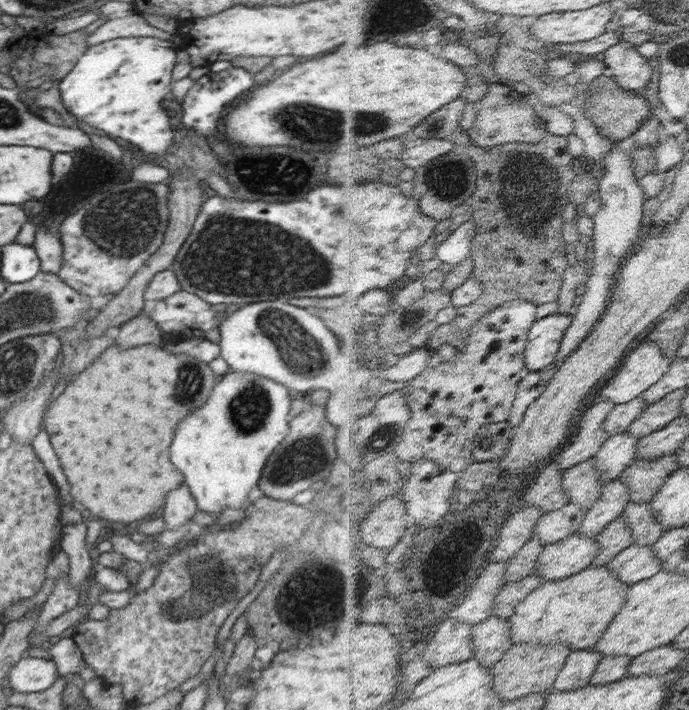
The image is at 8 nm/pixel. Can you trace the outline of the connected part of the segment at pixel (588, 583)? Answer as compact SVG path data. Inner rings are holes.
M609 565L604 566L592 566L588 567L584 572L577 574L576 576L571 576L570 578L565 577L564 580L551 580L550 582L544 583L540 588L537 588L534 592L531 592L528 595L528 598L520 604L516 609L516 614L511 618L511 631L512 639L514 644L528 643L535 646L539 644L560 644L561 642L567 642L573 646L574 650L588 650L593 649L599 642L607 635L607 630L611 627L611 624L614 622L616 615L627 606L628 602L628 593L633 587L632 584L626 584L623 580L619 579L619 576L615 572L611 571Z

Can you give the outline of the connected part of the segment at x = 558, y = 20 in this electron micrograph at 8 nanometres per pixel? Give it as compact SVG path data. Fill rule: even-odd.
M609 1L588 10L553 12L541 16L531 32L543 42L584 42L606 34L610 20L618 15L612 1Z

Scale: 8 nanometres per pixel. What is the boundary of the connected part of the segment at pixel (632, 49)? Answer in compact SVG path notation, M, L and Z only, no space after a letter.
M621 41L620 44L612 46L604 53L603 59L607 66L613 69L613 74L619 81L619 85L630 91L642 92L643 88L646 88L655 76L655 68L650 64L650 57L642 56L642 52L632 41Z

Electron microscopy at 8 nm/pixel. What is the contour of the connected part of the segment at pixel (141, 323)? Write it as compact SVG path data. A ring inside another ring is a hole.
M144 314L131 318L114 339L114 346L118 348L132 348L146 344L163 347L162 330L158 328L156 321Z

